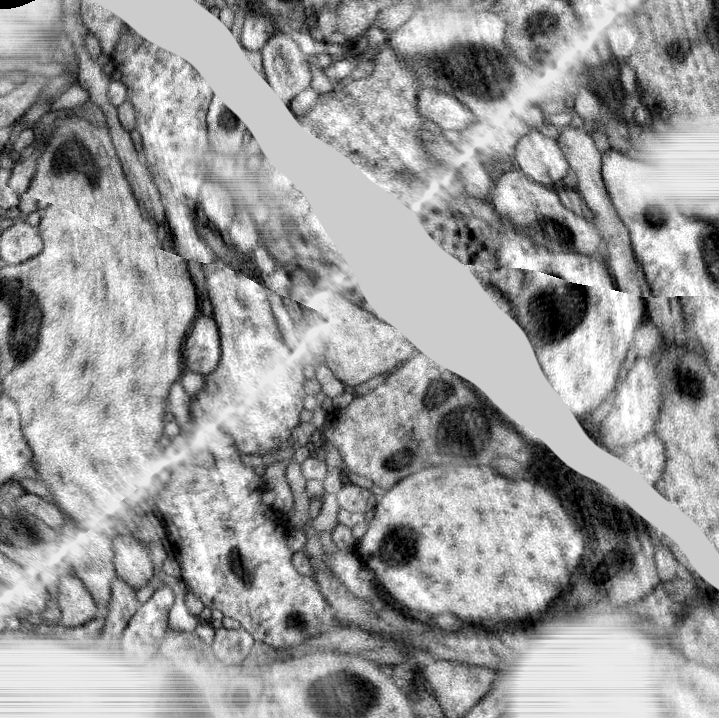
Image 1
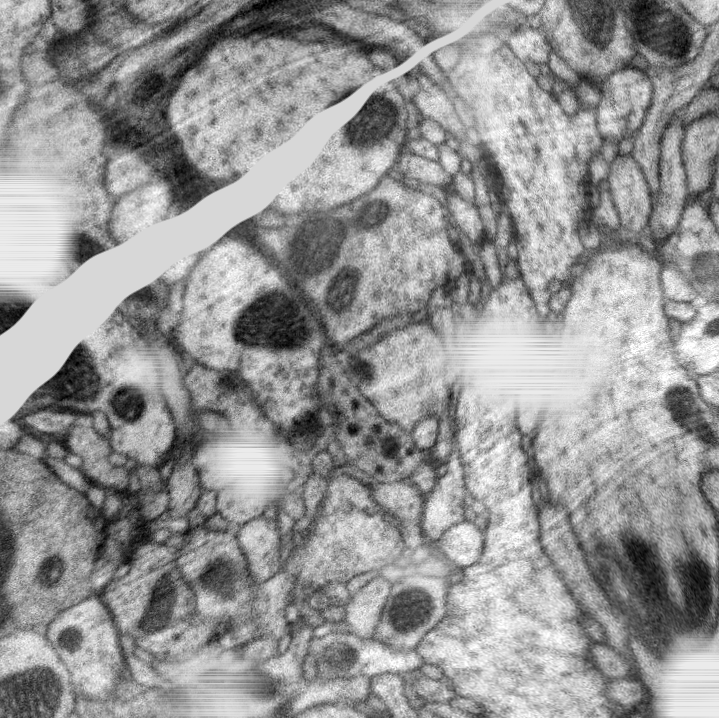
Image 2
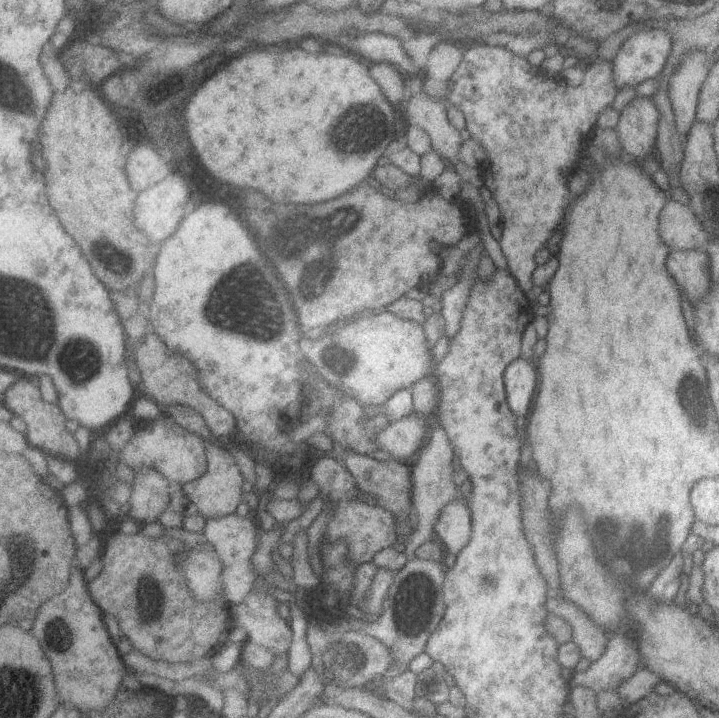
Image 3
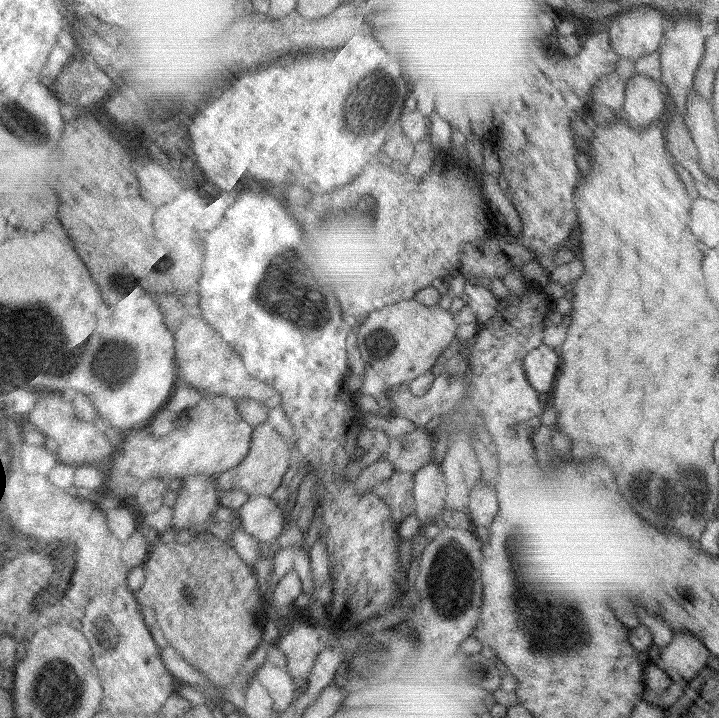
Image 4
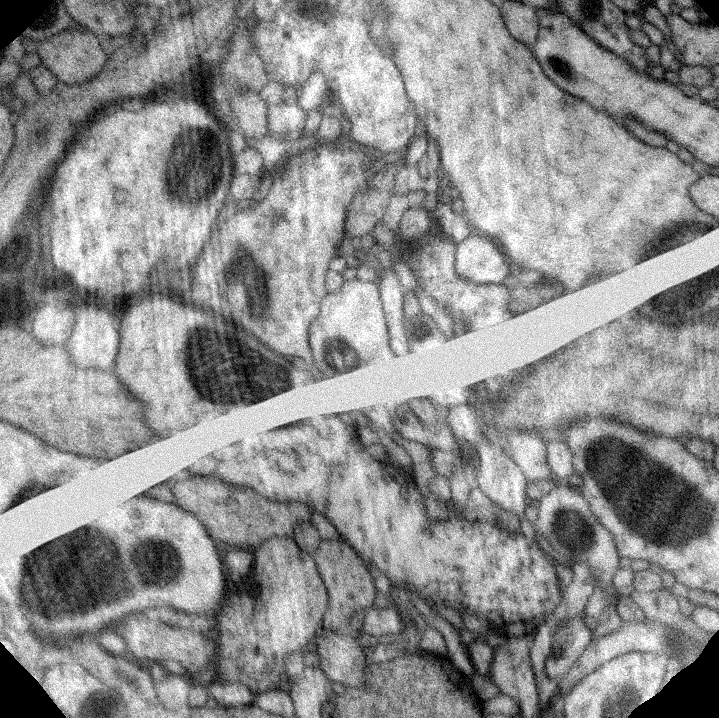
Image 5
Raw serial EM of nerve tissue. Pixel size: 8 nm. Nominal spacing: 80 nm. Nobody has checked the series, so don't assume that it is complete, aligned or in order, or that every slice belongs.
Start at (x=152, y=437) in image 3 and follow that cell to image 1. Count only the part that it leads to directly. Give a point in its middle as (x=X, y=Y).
(x=539, y=158)

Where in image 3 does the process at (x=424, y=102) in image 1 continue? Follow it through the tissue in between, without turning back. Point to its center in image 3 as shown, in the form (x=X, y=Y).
(x=236, y=538)

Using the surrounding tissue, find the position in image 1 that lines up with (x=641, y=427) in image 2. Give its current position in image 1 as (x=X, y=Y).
(x=76, y=304)

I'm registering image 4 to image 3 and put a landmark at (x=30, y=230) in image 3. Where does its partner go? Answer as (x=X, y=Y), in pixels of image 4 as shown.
(x=36, y=255)

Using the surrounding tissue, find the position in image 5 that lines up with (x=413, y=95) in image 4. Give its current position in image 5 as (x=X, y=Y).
(x=238, y=137)

